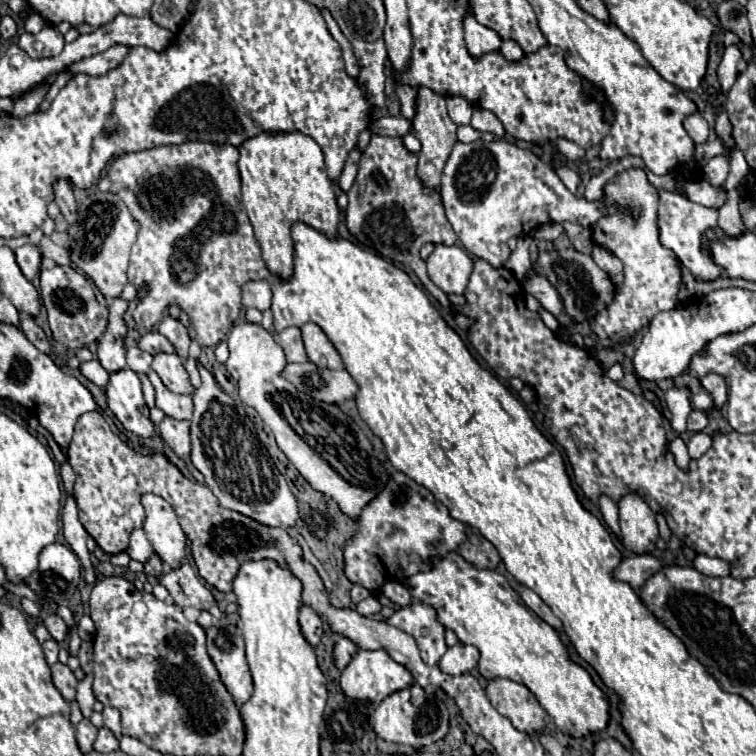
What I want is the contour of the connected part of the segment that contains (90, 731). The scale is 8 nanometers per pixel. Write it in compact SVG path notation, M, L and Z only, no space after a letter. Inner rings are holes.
M83 718L83 720L79 722L79 726L75 728L75 738L77 738L79 750L81 750L83 754L87 754L87 752L91 752L91 750L93 750L95 732L97 732L97 728L95 728L87 718Z

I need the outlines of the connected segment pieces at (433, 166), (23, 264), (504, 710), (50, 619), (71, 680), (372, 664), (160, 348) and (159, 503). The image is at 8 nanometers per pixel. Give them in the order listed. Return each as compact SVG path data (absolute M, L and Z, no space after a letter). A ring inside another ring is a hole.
M417 86L417 100L415 100L415 118L413 118L413 134L419 138L421 142L421 152L417 154L419 156L419 164L417 164L417 172L419 172L419 178L423 180L423 184L427 184L429 188L435 188L439 190L439 178L441 178L441 172L443 172L443 166L457 142L457 136L455 136L455 122L451 122L451 118L447 116L447 108L445 108L445 96L443 94L437 94L433 92L431 88L427 86Z
M25 244L21 248L15 250L15 256L17 256L17 264L21 268L21 272L33 280L37 274L39 274L39 268L41 268L41 250L39 246L33 246L33 244Z
M493 678L489 680L485 692L493 708L501 716L509 718L519 732L531 734L531 732L541 732L545 728L547 712L537 702L537 698L529 692L527 686L517 684L513 680Z
M47 614L43 618L43 624L49 630L51 638L55 638L57 642L63 642L65 640L65 636L67 636L67 624L57 614Z
M57 662L57 664L51 666L51 674L53 674L53 684L61 692L61 696L67 702L73 702L75 700L75 692L77 692L77 678L69 670L69 666Z
M379 648L379 650L359 650L341 674L341 688L347 692L347 696L357 698L357 700L371 700L375 704L379 704L385 696L407 688L411 682L413 682L411 672L405 666L401 666L399 662L395 662L387 654L387 650L383 650L383 648Z
M147 332L145 336L141 336L139 348L145 350L145 352L149 352L149 354L153 354L153 356L159 354L159 352L167 352L167 354L175 354L177 352L173 348L173 344L165 336L161 336L159 332Z
M143 494L141 504L147 514L143 522L143 530L151 540L153 550L171 568L181 566L181 562L185 560L187 538L177 522L171 504L167 504L161 496L155 494Z

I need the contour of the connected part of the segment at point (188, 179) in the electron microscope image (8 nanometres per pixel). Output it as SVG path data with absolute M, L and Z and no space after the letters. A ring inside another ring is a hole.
M187 142L181 146L129 152L117 156L111 164L111 192L123 198L129 212L141 224L129 264L129 280L137 286L149 286L145 300L133 312L139 326L153 330L161 320L159 316L173 302L189 314L197 330L197 342L201 346L217 346L241 314L241 286L249 280L271 278L253 236L247 210L241 204L237 160L239 150L229 144ZM143 194L151 202L139 202L137 198Z

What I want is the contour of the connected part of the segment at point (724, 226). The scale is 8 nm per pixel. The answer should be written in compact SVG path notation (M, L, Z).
M731 186L731 190L727 194L729 194L727 204L719 208L719 228L729 238L741 238L743 234L749 232L749 228L743 224L739 212L737 212L737 190L735 190L735 186Z

